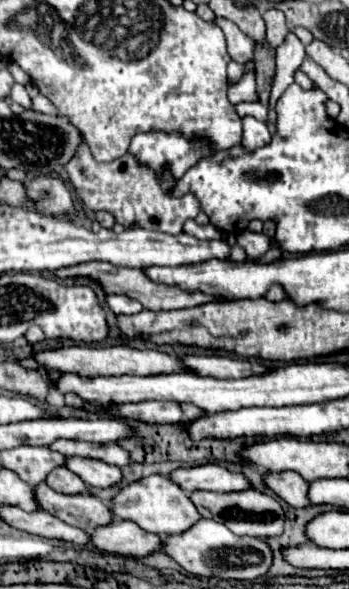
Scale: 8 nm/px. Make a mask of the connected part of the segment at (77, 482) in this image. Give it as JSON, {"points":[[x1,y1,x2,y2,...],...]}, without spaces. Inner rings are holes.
{"points":[[65,466,61,468,55,468,47,480,45,480,55,492,61,492,61,494,81,494,87,490,87,484,73,472,69,472]]}

